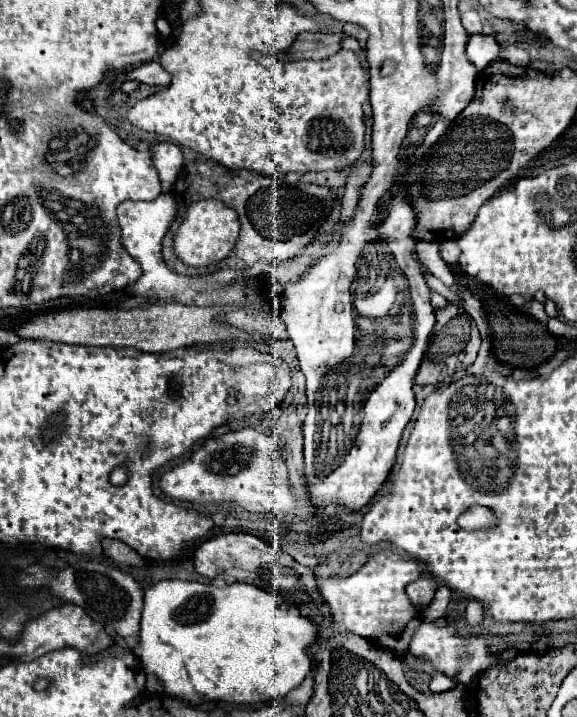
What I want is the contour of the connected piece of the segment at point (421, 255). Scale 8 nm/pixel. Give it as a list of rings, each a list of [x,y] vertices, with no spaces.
[[[419,242],[417,244],[417,258],[441,282],[445,282],[445,284],[453,284],[455,282],[455,274],[451,272],[451,266],[439,256],[437,242],[433,242],[433,244],[431,242]]]

